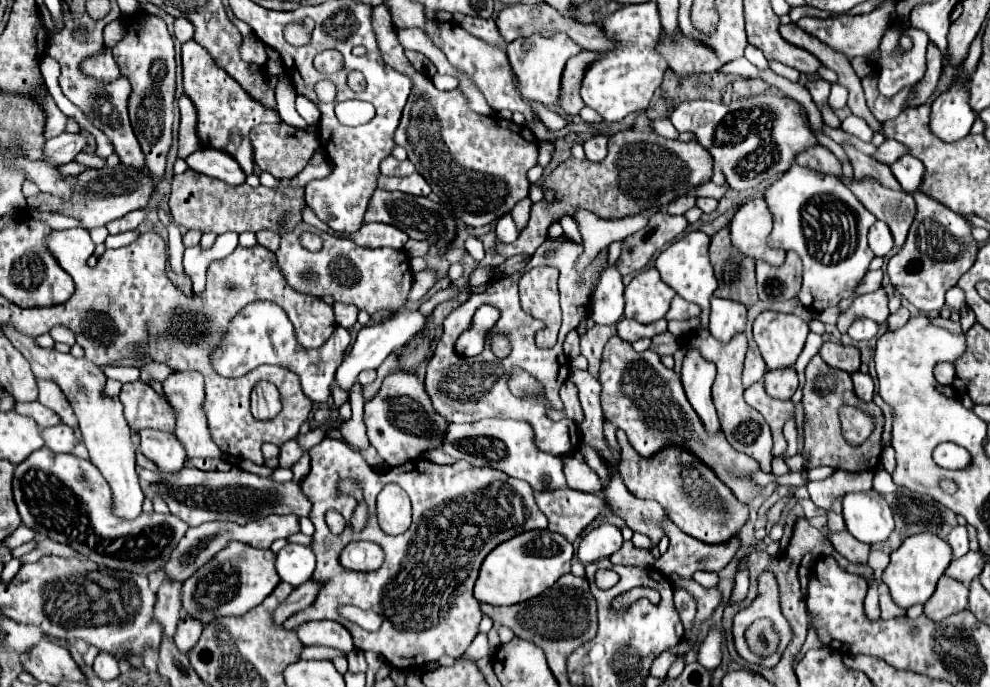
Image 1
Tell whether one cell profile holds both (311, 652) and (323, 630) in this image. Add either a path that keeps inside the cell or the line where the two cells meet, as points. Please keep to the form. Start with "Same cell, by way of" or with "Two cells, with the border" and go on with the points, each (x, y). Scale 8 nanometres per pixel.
Two cells, with the border (305, 646), (333, 647), (334, 649), (341, 649), (343, 652), (346, 652), (347, 654)

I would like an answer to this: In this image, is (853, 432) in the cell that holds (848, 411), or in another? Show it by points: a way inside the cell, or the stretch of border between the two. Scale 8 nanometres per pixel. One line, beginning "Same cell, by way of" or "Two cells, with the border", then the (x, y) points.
Same cell, by way of (847, 422)

